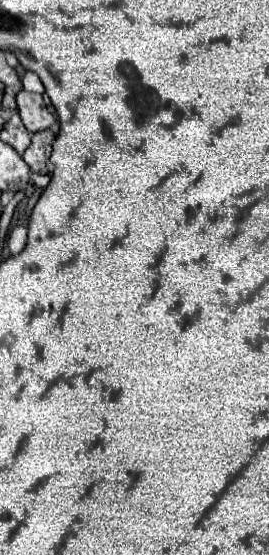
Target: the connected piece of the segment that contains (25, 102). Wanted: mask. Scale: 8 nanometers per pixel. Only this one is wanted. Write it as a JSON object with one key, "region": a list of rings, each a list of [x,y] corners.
{"region":[[[21,91],[17,95],[17,107],[19,107],[19,115],[27,127],[29,133],[37,133],[43,129],[49,129],[57,119],[47,111],[43,97],[39,93],[29,93],[29,91]]]}

